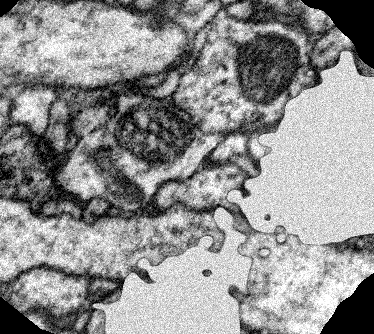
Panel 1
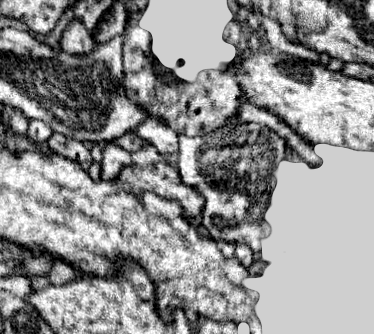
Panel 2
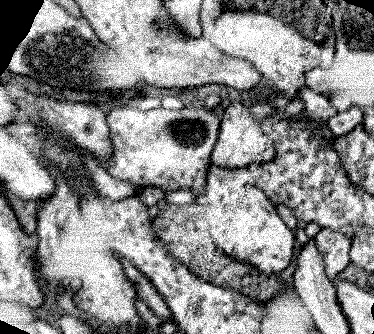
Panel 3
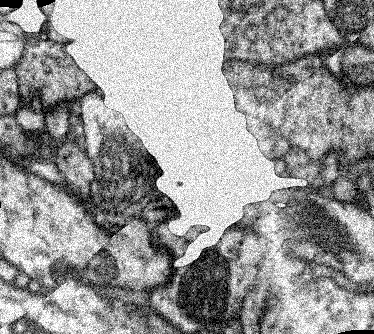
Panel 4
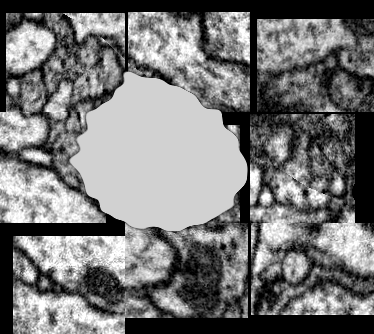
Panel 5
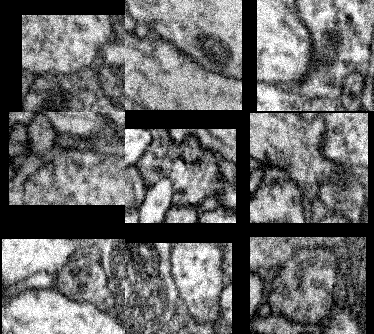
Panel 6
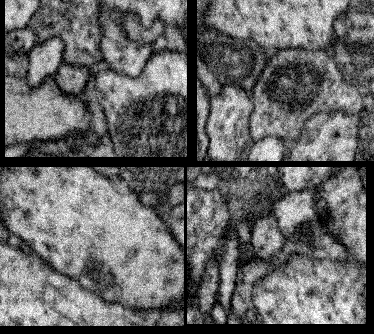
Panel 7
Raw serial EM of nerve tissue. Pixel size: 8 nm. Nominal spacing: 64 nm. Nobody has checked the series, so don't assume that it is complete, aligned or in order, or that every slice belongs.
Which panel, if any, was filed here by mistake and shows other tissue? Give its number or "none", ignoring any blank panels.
3

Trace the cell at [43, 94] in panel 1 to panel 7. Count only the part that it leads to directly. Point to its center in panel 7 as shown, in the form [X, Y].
[46, 58]

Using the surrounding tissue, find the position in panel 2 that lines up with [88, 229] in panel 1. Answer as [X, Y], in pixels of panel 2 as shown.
[233, 270]

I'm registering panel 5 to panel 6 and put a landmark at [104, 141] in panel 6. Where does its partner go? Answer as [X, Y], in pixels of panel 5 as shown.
[359, 260]

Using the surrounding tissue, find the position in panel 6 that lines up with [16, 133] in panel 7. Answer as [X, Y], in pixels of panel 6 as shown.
[20, 273]

